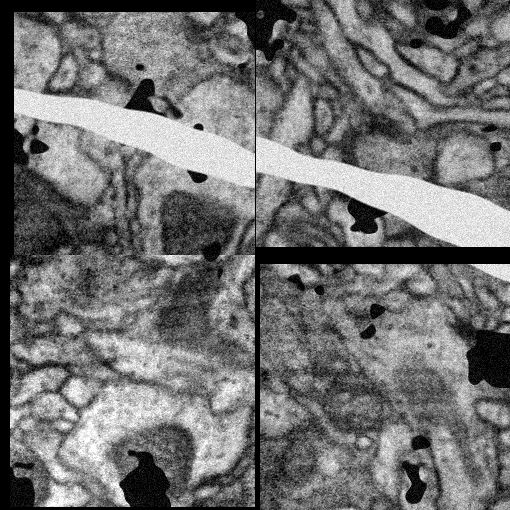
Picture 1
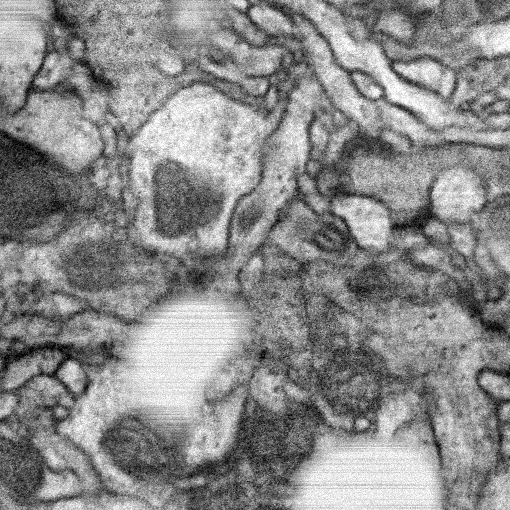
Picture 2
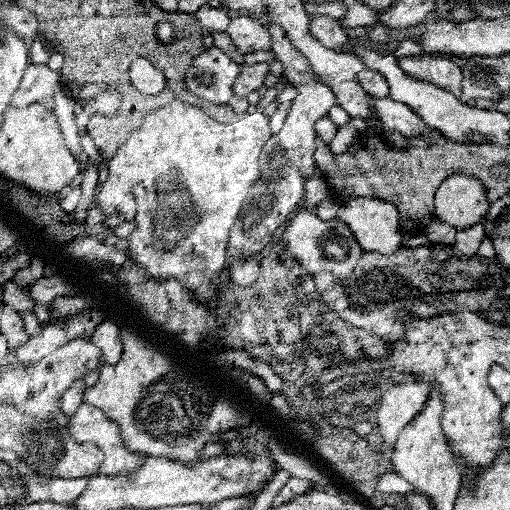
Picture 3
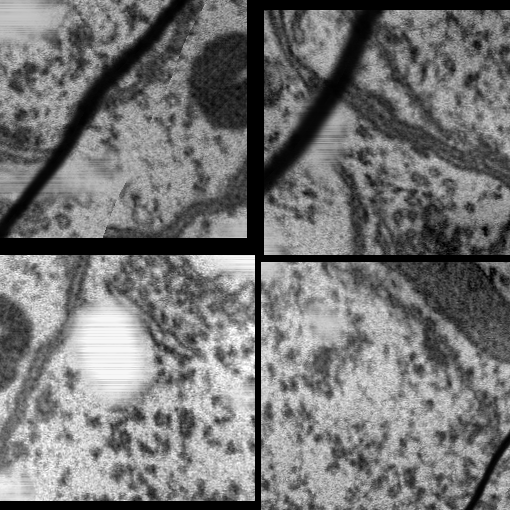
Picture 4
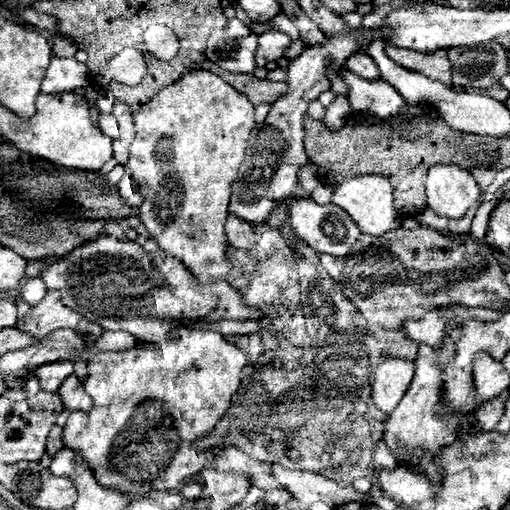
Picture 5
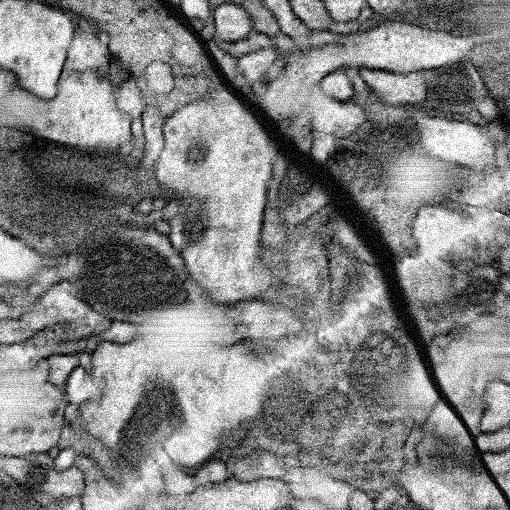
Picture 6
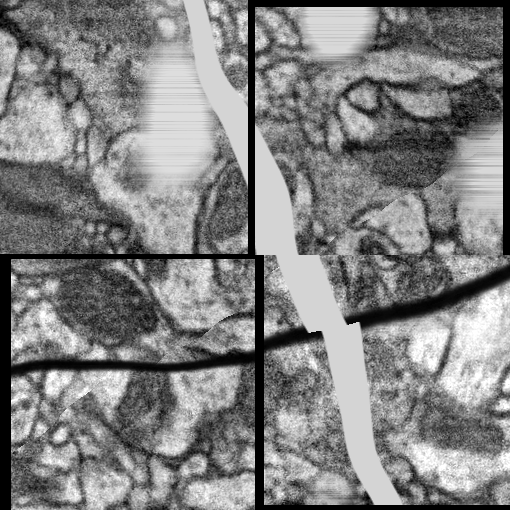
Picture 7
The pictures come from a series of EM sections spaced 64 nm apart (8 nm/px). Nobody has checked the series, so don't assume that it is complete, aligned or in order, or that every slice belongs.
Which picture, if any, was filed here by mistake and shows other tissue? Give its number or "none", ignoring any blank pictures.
4

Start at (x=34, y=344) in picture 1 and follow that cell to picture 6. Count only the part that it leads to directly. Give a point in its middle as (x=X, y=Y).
(x=4, y=331)

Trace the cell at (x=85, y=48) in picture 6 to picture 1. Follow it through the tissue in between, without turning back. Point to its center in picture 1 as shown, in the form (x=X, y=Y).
(x=66, y=78)

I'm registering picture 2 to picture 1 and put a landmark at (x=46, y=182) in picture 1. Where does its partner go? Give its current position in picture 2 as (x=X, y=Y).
(x=37, y=154)

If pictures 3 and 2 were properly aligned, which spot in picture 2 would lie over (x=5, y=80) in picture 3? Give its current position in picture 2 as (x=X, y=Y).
(x=27, y=61)

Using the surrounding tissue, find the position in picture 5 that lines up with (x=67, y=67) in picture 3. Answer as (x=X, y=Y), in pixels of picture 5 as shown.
(x=92, y=65)

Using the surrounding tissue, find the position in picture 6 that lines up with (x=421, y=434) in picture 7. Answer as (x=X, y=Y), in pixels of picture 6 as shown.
(x=416, y=461)

